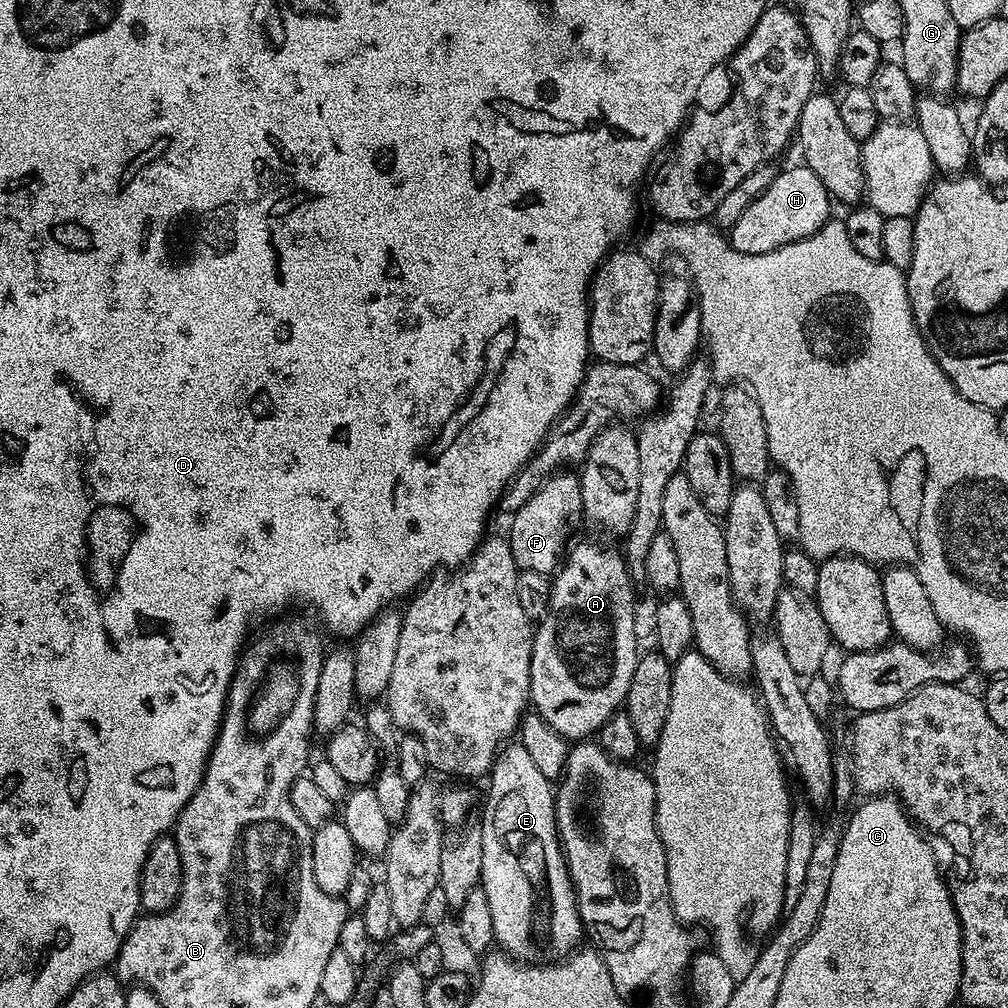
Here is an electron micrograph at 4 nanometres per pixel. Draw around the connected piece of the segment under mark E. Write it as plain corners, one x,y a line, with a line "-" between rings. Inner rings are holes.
518,742
509,743
497,752
486,783
488,794
482,812
482,824
478,826
482,838
480,887
490,904
494,941
521,964
555,964
563,961
581,947
580,939
585,939
586,933
557,834
553,785

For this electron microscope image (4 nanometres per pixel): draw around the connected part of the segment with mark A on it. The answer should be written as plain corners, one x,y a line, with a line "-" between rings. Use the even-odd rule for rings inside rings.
580,540
567,549
566,555
558,569
551,577
551,592
548,600
548,613
535,625
532,633
532,653
530,654
530,697
531,707
535,715
541,716
559,736
569,742
580,742
591,734
599,733
600,727
612,717
615,712
621,711
627,698
630,680
634,675
634,668
638,659
636,652
636,592
634,581
628,573
628,562
619,547
607,548
604,544
595,544
592,540

